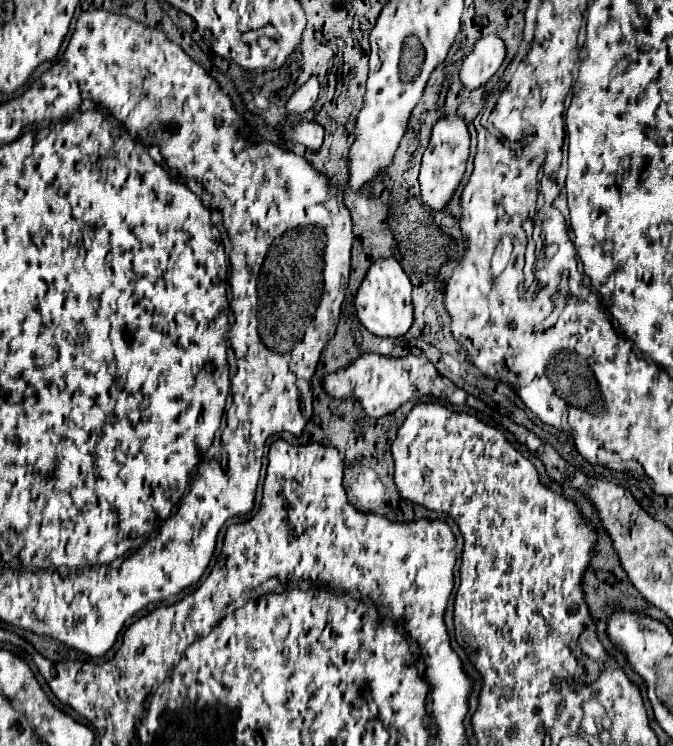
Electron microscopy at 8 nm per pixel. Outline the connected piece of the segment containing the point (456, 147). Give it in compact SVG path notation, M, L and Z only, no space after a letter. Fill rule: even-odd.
M455 116L455 118L443 118L435 124L433 134L431 134L431 142L427 152L423 154L423 162L421 162L421 174L419 174L419 184L421 184L421 202L431 210L431 212L441 212L447 208L447 204L451 202L455 190L459 188L463 174L465 174L465 166L467 166L467 158L469 158L469 132L467 126L463 122L463 118Z

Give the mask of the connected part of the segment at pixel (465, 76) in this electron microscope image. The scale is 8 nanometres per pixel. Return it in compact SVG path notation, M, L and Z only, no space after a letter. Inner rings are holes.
M497 36L481 38L475 44L473 52L465 58L459 78L469 90L477 90L477 88L485 86L497 74L503 60L505 60L503 40Z

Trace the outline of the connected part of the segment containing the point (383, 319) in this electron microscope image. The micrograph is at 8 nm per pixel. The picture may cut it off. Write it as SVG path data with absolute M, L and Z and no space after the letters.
M395 258L377 260L369 268L369 272L355 296L355 308L357 308L357 316L359 316L361 324L371 334L375 334L379 338L401 338L407 334L407 330L413 324L411 282Z

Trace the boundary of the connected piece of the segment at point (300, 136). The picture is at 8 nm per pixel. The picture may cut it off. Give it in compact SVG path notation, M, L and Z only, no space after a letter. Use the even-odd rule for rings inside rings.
M299 124L293 132L287 132L287 136L299 144L303 144L305 148L317 152L323 144L323 128L319 124Z

